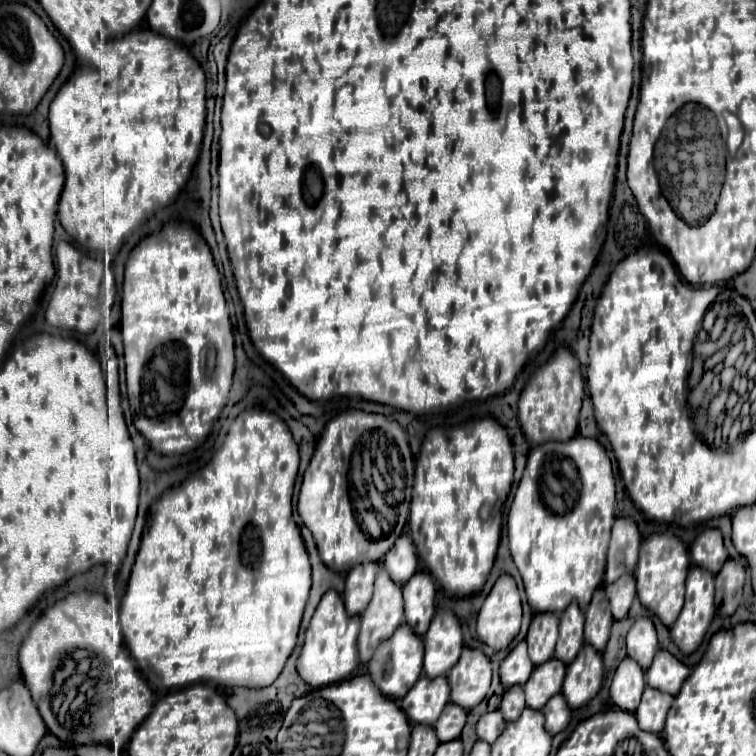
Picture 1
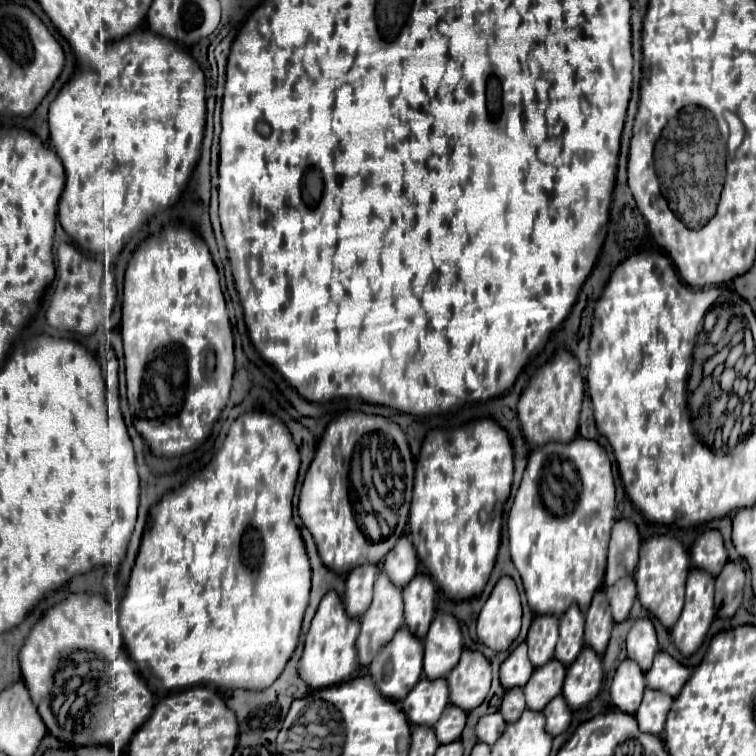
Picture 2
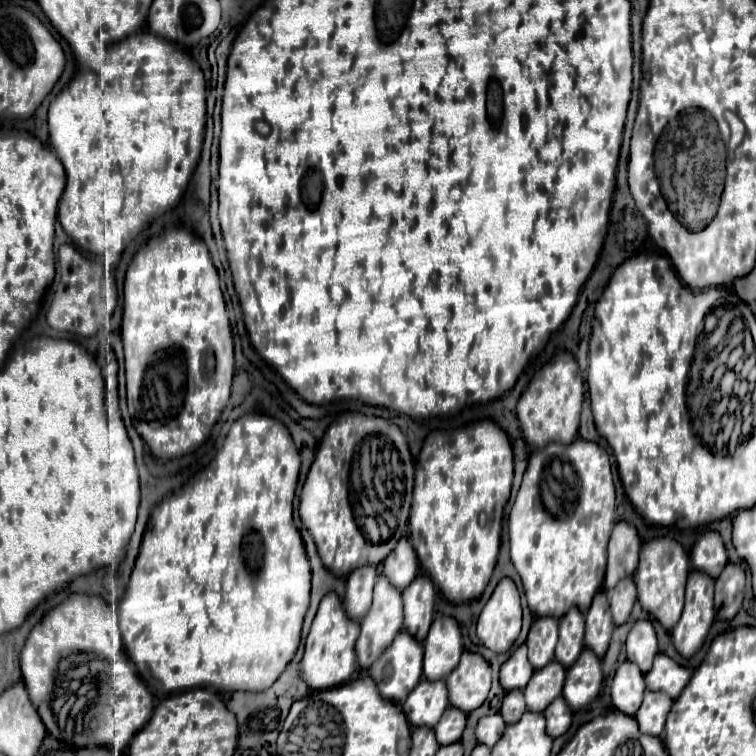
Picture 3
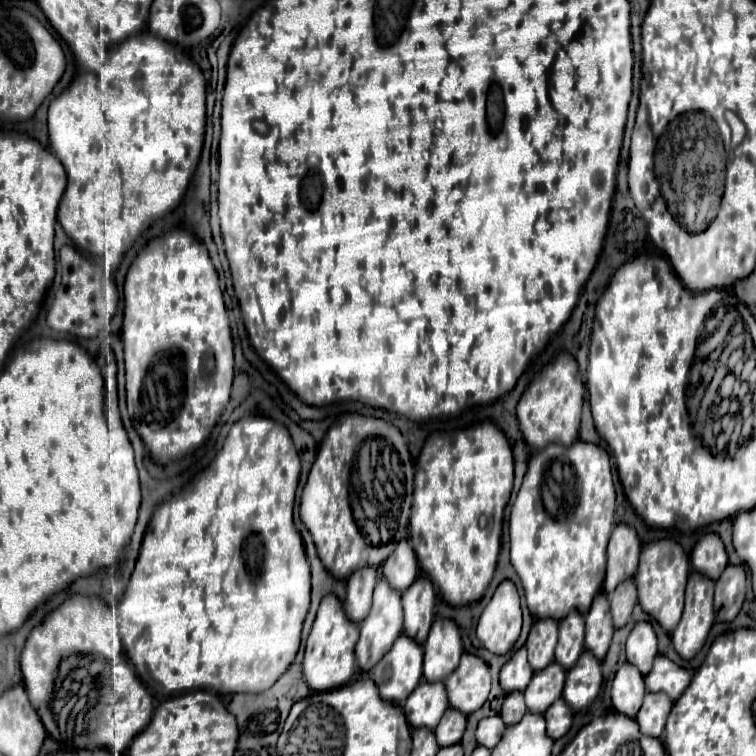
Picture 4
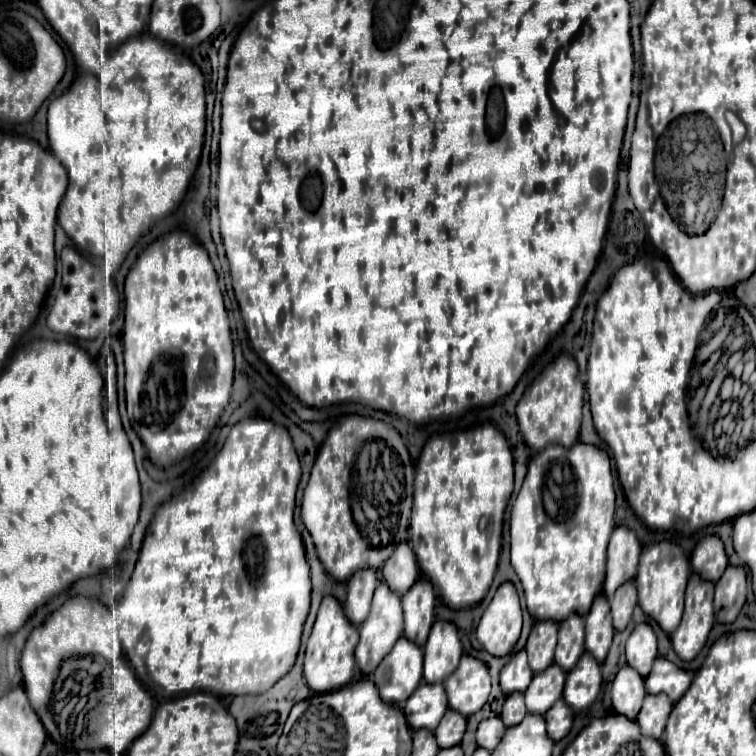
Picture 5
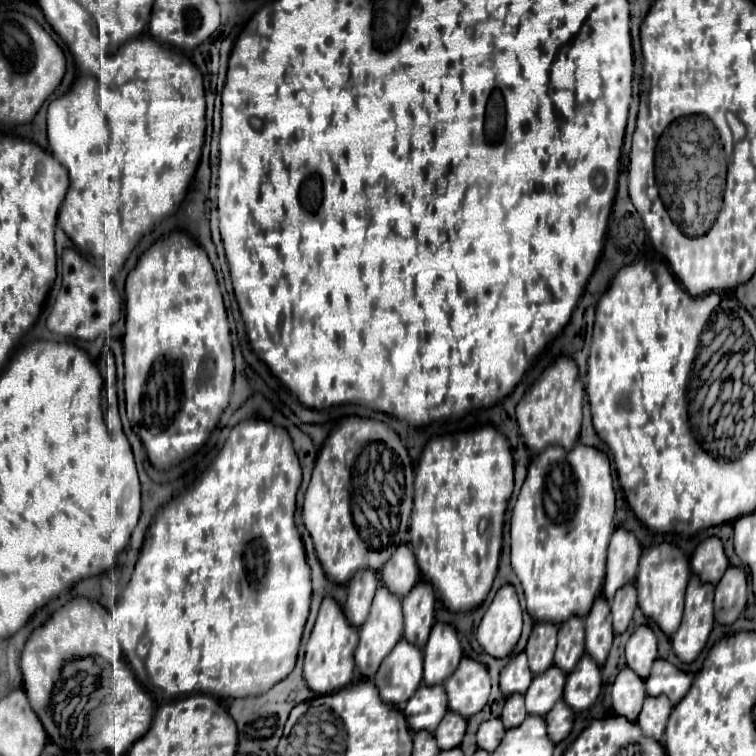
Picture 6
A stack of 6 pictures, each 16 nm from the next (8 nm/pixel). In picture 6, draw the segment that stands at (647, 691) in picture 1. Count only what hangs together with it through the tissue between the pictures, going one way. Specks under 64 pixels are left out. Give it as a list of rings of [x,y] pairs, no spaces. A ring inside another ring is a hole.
[[[646,696],[642,712],[636,722],[642,728],[644,736],[660,740],[670,712],[672,712],[672,702],[666,696]]]

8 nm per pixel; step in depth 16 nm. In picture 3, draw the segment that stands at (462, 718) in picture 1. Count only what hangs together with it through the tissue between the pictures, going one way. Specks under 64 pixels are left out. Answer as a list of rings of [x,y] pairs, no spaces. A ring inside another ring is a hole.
[[[448,706],[444,710],[444,716],[440,718],[440,722],[434,728],[438,744],[444,746],[444,744],[452,744],[452,742],[460,740],[464,726],[466,726],[466,714],[456,706]]]

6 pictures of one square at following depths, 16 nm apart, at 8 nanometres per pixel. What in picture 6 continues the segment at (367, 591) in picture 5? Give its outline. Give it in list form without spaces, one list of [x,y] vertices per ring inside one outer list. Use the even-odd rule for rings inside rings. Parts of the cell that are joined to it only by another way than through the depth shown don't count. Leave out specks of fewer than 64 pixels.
[[[360,570],[348,580],[348,600],[344,606],[344,614],[352,626],[360,626],[370,612],[370,604],[374,592],[378,588],[378,572]]]

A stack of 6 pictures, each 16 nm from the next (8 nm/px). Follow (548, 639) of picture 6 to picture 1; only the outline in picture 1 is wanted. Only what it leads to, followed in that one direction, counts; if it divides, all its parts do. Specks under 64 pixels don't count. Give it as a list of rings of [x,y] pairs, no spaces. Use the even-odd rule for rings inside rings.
[[[556,612],[534,614],[526,642],[528,642],[528,656],[536,666],[554,656],[556,638],[558,638],[558,614]]]

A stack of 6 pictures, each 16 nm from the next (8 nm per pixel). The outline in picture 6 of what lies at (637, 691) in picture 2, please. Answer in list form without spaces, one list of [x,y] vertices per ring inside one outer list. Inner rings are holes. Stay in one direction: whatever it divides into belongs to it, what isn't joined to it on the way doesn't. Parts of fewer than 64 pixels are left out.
[[[624,666],[614,684],[612,684],[612,708],[616,714],[626,716],[628,720],[636,720],[644,702],[646,690],[644,690],[644,680],[632,672],[632,668]]]

